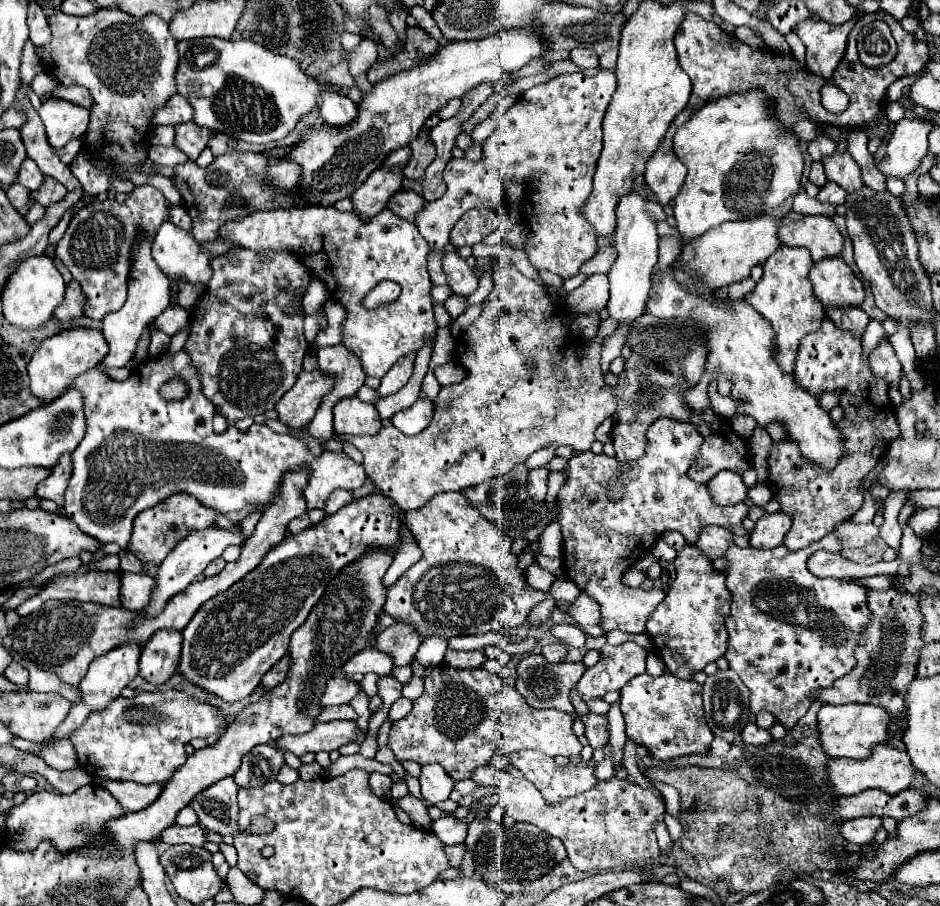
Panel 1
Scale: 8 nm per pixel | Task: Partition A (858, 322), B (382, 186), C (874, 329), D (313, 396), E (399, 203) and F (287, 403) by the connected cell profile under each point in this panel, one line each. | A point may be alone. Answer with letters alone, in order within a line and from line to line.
A
B
C
D F
E

